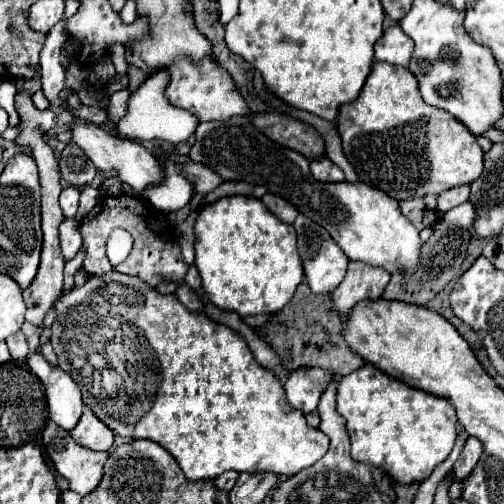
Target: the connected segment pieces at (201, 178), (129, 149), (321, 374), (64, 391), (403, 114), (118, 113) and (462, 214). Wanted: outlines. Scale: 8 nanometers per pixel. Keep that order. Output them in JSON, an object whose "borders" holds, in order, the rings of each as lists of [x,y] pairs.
{"borders":[[[[187,161],[181,167],[183,167],[187,179],[195,185],[195,193],[209,193],[217,185],[223,183],[223,179],[219,179],[219,175],[215,175],[215,171],[211,171],[209,167],[203,167],[201,163]]],[[[75,123],[71,127],[71,143],[79,145],[85,155],[93,161],[93,165],[101,171],[111,171],[111,169],[117,169],[117,177],[133,187],[137,193],[141,193],[147,185],[155,185],[161,181],[161,165],[159,161],[155,159],[155,155],[151,151],[147,151],[143,145],[139,143],[133,143],[133,141],[123,141],[121,137],[113,137],[109,135],[103,127],[97,127],[93,123]]],[[[307,367],[307,371],[291,371],[285,383],[287,401],[303,413],[315,411],[319,395],[323,395],[323,383],[327,383],[327,379],[337,379],[335,371],[323,371],[321,367]]],[[[33,351],[27,355],[27,367],[39,377],[45,397],[47,397],[47,409],[49,417],[63,429],[71,431],[83,411],[81,391],[75,385],[75,381],[63,373],[59,367],[51,365],[41,351]]],[[[373,63],[359,97],[339,109],[337,131],[343,139],[343,153],[353,165],[361,183],[373,185],[397,201],[423,197],[427,193],[439,195],[455,185],[469,185],[483,171],[483,151],[477,145],[477,137],[471,135],[471,131],[467,131],[467,127],[453,115],[447,115],[447,111],[427,105],[419,95],[415,75],[411,75],[409,69],[395,67],[391,63]]],[[[129,90],[117,91],[110,96],[108,115],[117,123],[127,112],[127,103],[130,97]]],[[[469,201],[461,203],[459,207],[443,213],[441,219],[447,219],[449,223],[457,223],[459,227],[471,227],[471,223],[475,223],[475,207]]]]}

